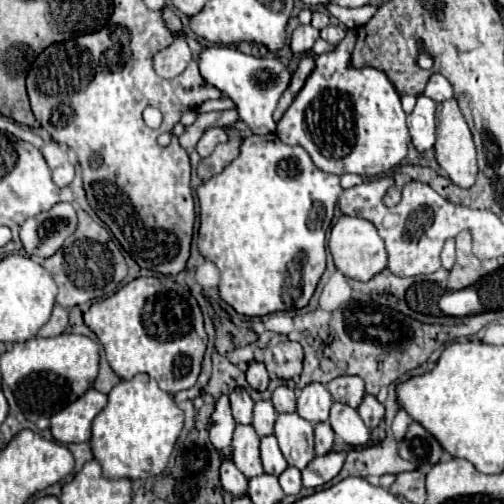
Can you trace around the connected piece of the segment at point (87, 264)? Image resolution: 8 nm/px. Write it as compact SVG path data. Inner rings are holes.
M82 209L78 211L76 233L68 237L64 247L60 247L50 259L44 259L42 265L44 269L48 269L48 273L54 277L58 285L56 303L60 303L66 309L72 305L80 305L92 299L104 299L112 295L122 283L122 279L126 277L126 261L120 247L112 241L108 229L102 223L96 223L92 217L88 217Z

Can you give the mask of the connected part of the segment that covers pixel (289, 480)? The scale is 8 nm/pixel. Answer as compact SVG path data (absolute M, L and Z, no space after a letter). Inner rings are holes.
M288 467L280 477L280 487L286 495L298 495L302 489L302 481L300 481L300 471L296 467Z

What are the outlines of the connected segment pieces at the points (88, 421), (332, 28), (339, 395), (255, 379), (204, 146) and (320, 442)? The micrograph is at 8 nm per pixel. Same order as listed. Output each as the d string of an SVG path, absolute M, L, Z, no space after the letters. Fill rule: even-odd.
M88 389L80 399L50 417L52 437L60 443L84 443L92 437L92 421L106 407L108 397Z
M328 25L328 27L324 27L324 29L320 31L320 35L322 35L324 41L328 41L328 43L332 43L332 45L338 45L338 43L346 37L346 29L342 29L342 27L338 27L338 25Z
M336 377L332 379L326 389L332 393L332 399L338 403L346 403L350 407L358 407L364 399L364 381L360 377Z
M252 363L246 371L246 381L252 389L256 391L266 391L268 387L268 373L266 373L266 367L262 363Z
M208 127L202 135L202 139L198 141L196 145L196 151L200 157L208 157L212 153L212 149L218 145L218 143L224 143L228 141L228 133L222 129L222 127Z
M318 423L314 427L314 433L316 433L316 455L322 457L324 453L330 453L332 451L332 445L334 445L334 431L328 423Z

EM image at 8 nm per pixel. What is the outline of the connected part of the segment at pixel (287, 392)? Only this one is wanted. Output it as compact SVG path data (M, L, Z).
M278 387L272 393L272 405L278 413L294 413L296 411L296 393L288 387Z

